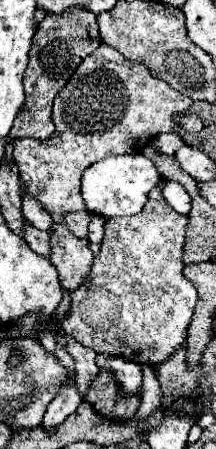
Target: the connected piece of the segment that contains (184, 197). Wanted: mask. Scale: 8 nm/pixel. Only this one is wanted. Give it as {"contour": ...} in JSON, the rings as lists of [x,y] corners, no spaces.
{"contour":[[[168,181],[168,185],[164,185],[164,199],[180,215],[188,215],[192,209],[192,199],[180,183]]]}

